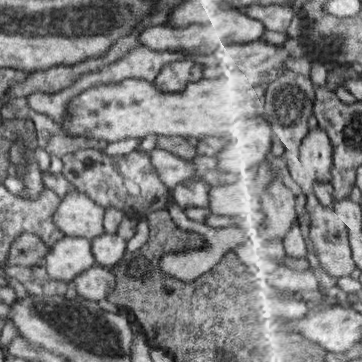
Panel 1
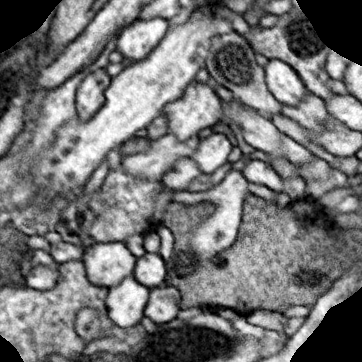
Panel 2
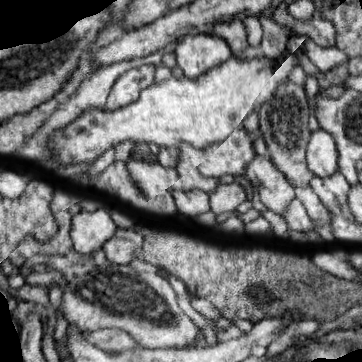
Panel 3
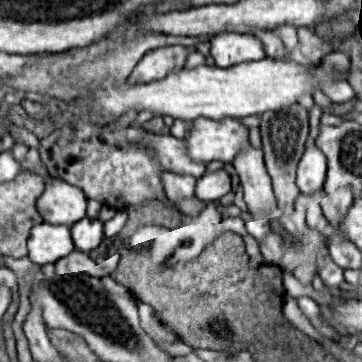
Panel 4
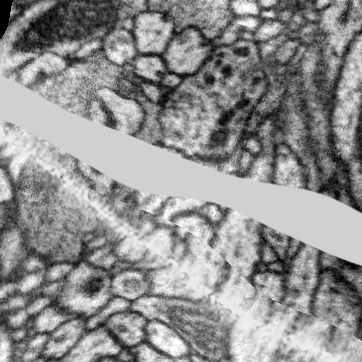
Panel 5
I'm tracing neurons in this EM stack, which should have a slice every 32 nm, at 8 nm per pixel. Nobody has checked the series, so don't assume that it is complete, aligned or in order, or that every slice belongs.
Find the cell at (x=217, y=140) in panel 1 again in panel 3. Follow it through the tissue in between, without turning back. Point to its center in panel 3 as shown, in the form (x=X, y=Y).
(x=169, y=157)

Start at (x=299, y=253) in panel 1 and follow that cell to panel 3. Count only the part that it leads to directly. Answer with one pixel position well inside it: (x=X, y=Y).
(x=295, y=215)

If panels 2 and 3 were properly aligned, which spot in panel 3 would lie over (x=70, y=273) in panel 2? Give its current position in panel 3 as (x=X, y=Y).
(x=36, y=193)

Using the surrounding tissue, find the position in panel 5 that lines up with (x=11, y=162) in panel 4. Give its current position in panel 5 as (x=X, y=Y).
(x=246, y=11)

